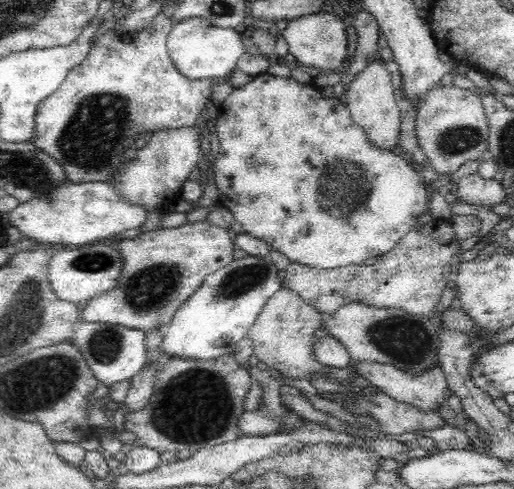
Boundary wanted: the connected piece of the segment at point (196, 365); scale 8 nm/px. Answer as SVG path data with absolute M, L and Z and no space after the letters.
M234 353L219 355L206 361L192 358L172 358L158 375L154 391L148 403L138 411L122 413L121 430L136 435L138 445L149 447L164 453L176 453L189 450L191 453L202 448L231 442L240 437L238 420L244 413L244 399L252 384L249 369L241 367L234 358Z

